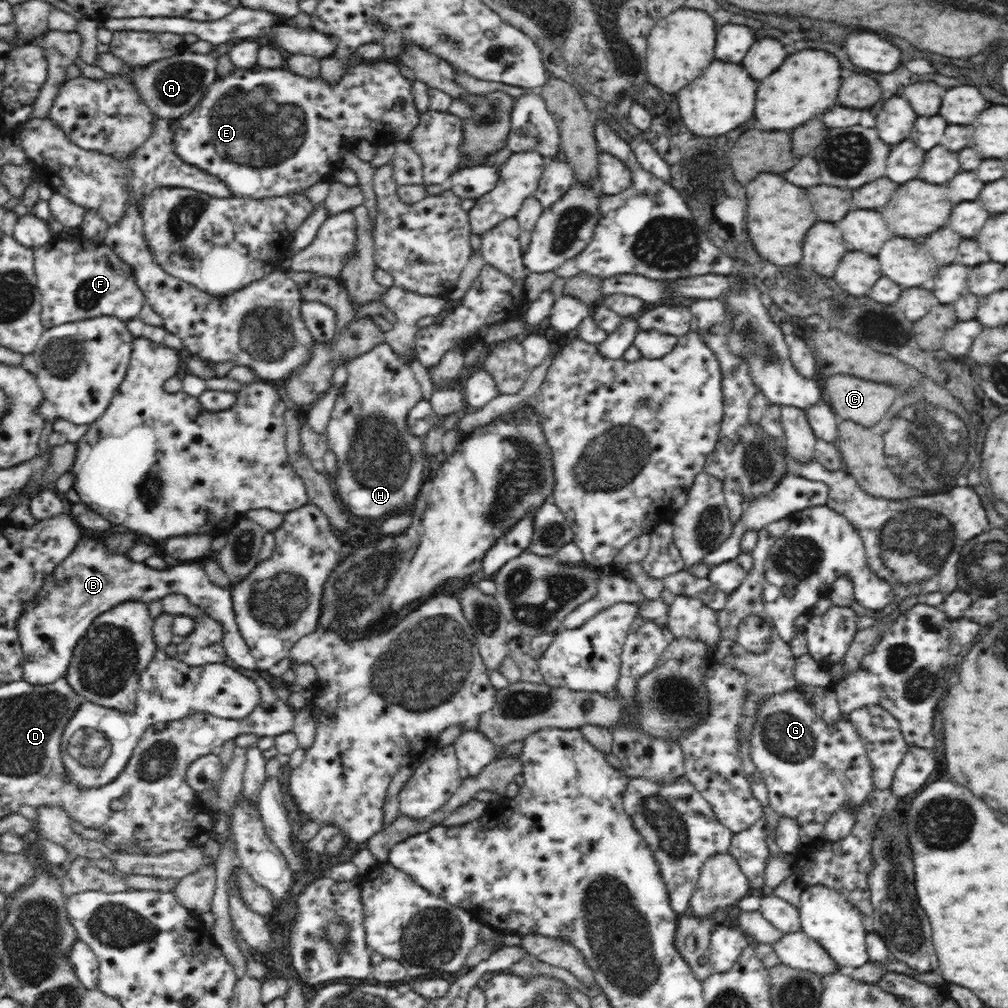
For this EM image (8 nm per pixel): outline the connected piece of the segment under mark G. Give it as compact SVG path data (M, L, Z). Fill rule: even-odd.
M800 689L765 698L764 706L757 711L748 753L756 765L760 780L767 786L769 805L780 816L796 819L801 826L806 823L825 824L840 807L862 807L875 791L871 760L867 757L862 737L848 716L842 714L834 724L828 725L804 700L804 692Z

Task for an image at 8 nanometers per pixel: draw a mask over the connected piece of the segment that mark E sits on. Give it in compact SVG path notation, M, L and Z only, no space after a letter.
M355 60L350 68L348 68L345 76L340 80L340 83L336 85L328 84L328 81L324 81L322 74L313 78L307 78L290 72L288 68L284 67L278 70L258 70L256 65L254 65L250 70L242 70L242 68L235 67L234 70L218 77L207 89L202 100L189 112L188 116L175 122L175 135L172 136L172 146L175 154L185 164L204 169L204 171L222 179L234 197L281 197L288 196L292 193L302 193L302 196L306 196L308 189L318 184L318 182L331 181L332 174L342 169L342 163L344 161L342 148L354 152L353 148L360 141L368 141L370 145L375 147L397 143L399 141L407 141L412 130L421 123L421 114L416 109L416 105L414 105L412 82L402 76L400 66L396 63L361 62Z

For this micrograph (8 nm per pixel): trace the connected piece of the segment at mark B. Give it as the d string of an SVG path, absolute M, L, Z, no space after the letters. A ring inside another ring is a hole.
M81 537L68 559L48 576L40 600L23 612L15 622L19 644L22 647L23 679L39 687L62 678L68 672L77 642L89 630L93 620L123 602L142 602L147 605L153 600L162 600L166 595L182 594L194 606L223 627L222 646L228 657L238 666L257 671L256 659L239 632L232 604L230 587L218 587L209 579L204 566L199 562L180 563L168 570L154 570L146 562L136 563L127 554L114 554L106 542Z

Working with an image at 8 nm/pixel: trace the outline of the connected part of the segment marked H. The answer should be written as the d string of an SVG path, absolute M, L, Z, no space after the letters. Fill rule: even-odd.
M386 342L353 358L346 367L348 371L346 392L336 397L325 428L329 448L338 456L340 466L334 484L350 513L356 514L356 517L380 521L410 511L415 496L419 496L425 481L422 476L424 459L427 457L425 446L422 446L422 438L416 438L410 432L406 422L410 408L414 408L416 403L422 400L422 388L412 373L409 361L400 358Z

